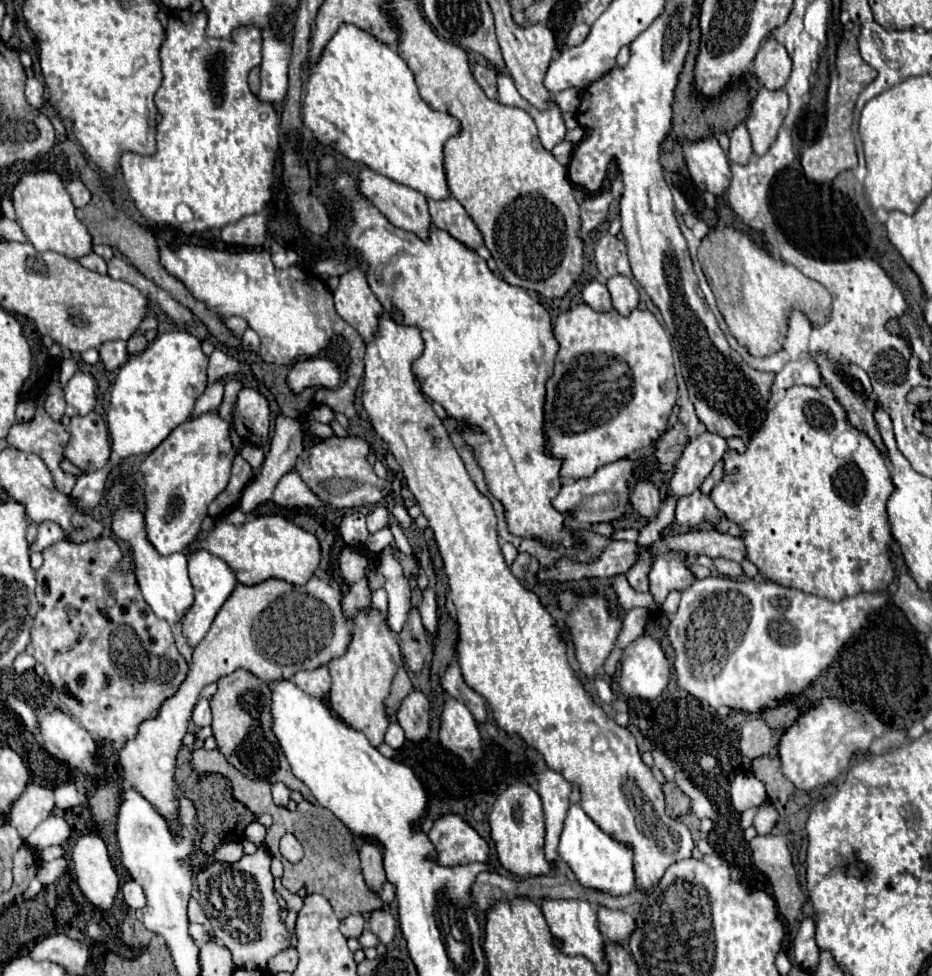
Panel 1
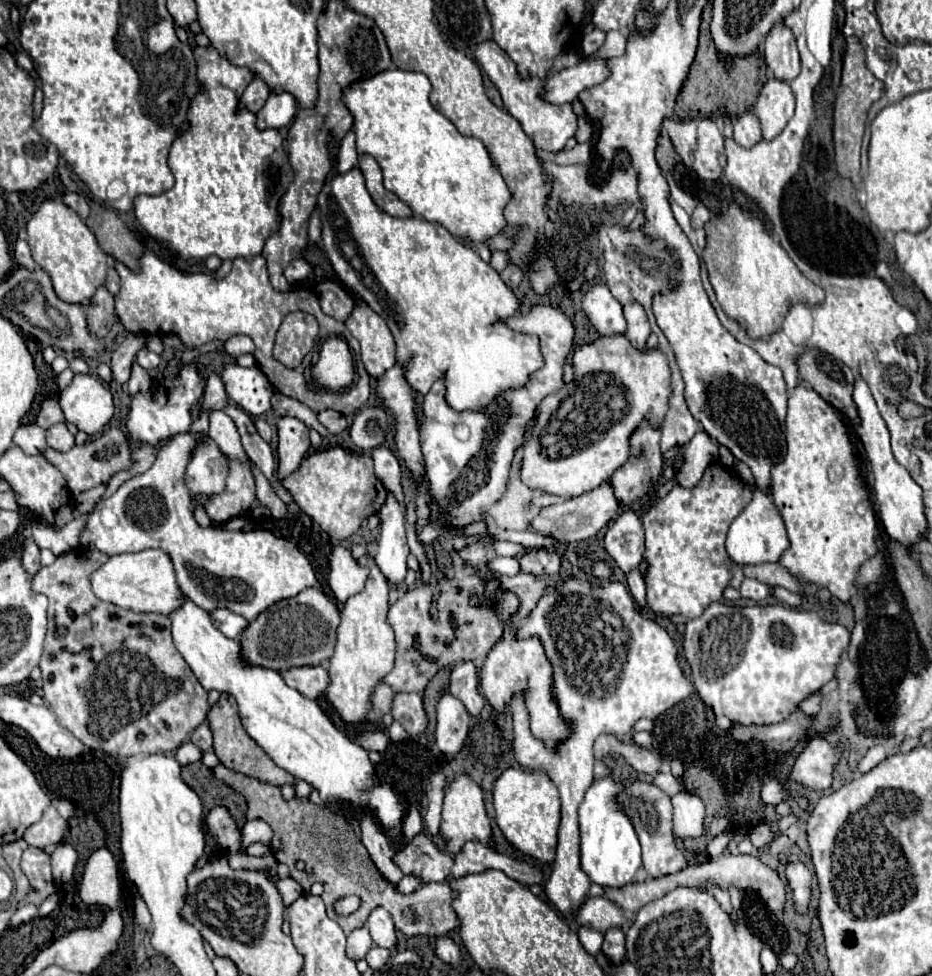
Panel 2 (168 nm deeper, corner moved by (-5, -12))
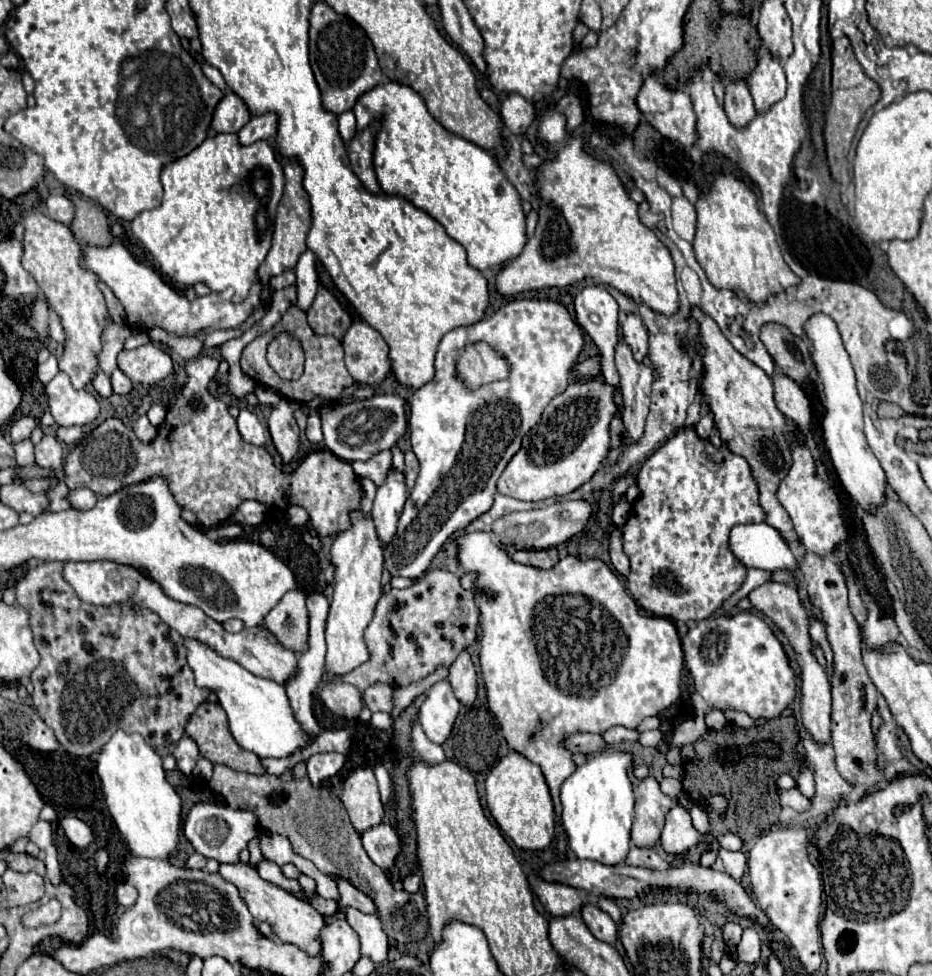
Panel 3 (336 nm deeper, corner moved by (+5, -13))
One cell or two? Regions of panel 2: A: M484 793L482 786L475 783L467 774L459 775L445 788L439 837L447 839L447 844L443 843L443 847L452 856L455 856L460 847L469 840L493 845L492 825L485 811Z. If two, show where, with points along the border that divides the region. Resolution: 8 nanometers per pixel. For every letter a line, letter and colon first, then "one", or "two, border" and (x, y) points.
A: one

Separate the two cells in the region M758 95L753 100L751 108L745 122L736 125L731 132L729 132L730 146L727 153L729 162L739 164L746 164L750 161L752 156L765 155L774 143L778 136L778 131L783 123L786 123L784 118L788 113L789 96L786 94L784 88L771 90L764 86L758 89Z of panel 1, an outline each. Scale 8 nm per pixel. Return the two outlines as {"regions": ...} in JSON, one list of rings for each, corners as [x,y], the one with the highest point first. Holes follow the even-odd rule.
{"regions":[[[[764,86],[758,89],[745,119],[749,131],[753,156],[765,155],[778,136],[778,131],[788,113],[789,96],[784,88],[771,90]]],[[[745,122],[736,125],[729,134],[730,146],[727,153],[729,162],[746,164],[753,156],[752,141]]]]}

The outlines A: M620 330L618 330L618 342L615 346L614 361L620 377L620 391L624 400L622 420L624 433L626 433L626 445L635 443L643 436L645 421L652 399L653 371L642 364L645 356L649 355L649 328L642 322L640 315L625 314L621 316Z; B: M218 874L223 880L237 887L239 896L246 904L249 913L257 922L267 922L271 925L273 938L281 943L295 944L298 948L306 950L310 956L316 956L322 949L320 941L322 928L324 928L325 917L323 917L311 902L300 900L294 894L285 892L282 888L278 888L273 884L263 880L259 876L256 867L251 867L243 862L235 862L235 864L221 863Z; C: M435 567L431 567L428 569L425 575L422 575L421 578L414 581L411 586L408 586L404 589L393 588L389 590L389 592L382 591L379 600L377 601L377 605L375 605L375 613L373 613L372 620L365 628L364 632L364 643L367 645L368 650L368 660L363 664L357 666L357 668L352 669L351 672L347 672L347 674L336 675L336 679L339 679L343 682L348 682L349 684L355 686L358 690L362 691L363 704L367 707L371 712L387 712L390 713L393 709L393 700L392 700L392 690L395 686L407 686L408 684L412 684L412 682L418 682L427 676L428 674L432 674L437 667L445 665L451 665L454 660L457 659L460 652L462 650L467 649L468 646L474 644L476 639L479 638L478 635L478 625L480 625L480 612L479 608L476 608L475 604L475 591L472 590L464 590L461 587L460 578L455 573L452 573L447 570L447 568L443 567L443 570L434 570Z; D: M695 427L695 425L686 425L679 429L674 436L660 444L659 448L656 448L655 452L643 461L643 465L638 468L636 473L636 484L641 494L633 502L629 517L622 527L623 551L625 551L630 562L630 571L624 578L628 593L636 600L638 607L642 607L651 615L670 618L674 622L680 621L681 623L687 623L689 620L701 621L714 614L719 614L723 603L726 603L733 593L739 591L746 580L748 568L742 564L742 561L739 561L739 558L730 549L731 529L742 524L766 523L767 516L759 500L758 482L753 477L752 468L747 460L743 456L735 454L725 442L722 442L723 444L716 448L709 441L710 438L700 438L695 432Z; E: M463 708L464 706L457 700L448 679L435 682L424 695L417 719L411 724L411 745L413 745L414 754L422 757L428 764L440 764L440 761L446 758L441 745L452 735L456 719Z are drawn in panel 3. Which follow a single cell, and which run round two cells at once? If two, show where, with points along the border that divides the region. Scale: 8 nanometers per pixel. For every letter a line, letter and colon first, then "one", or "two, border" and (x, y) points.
A: two, border (621, 328), (623, 338), (630, 347), (632, 356), (641, 363)
B: one
C: two, border (392, 687), (388, 683), (376, 681), (369, 684), (362, 691)
D: one
E: two, border (417, 718), (424, 733), (432, 741), (440, 745)

